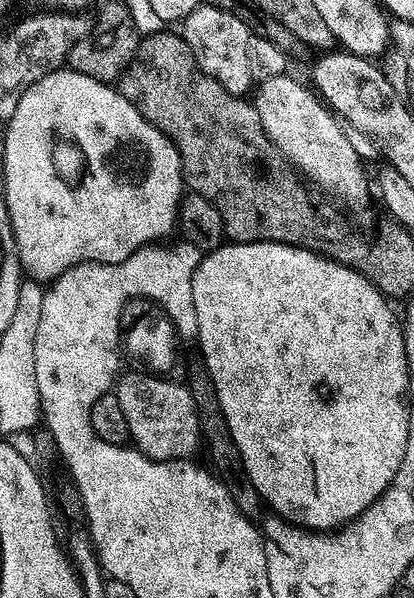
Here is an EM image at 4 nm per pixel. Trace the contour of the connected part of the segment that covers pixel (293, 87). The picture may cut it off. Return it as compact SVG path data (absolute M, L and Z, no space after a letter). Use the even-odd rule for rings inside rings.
M291 76L268 78L257 85L256 107L268 138L311 185L319 184L346 204L364 203L370 192L372 196L372 180L366 177L367 165L344 136L339 117L309 87L306 89Z

